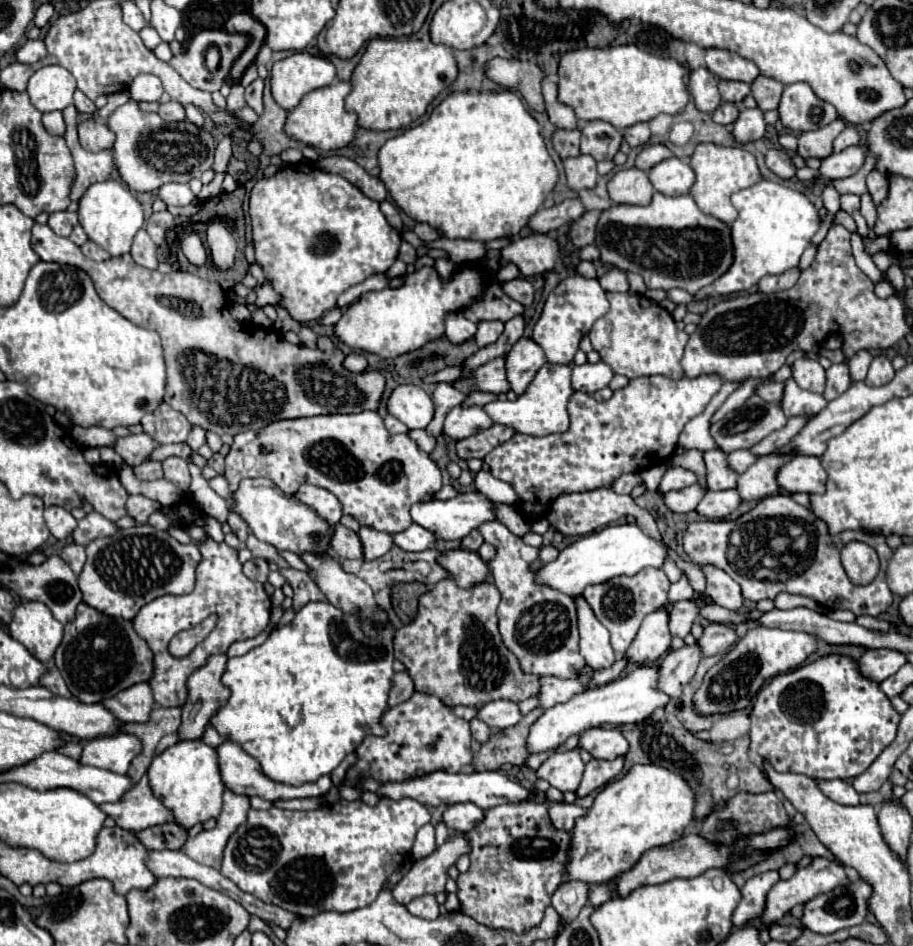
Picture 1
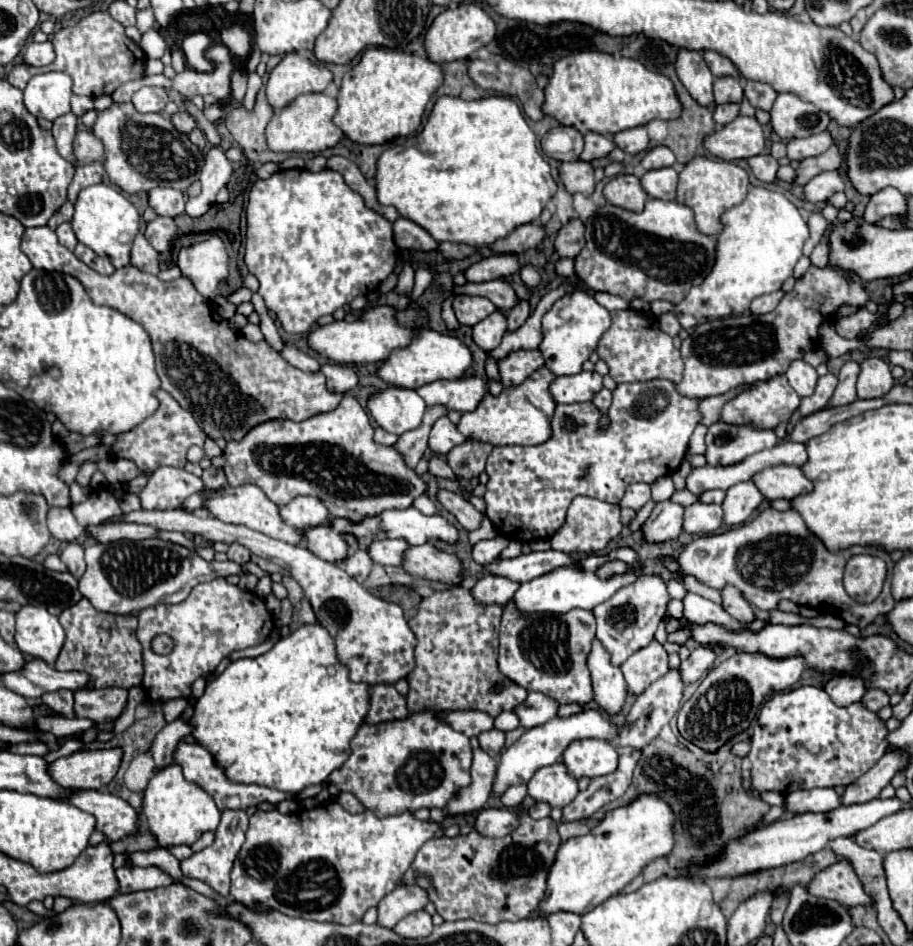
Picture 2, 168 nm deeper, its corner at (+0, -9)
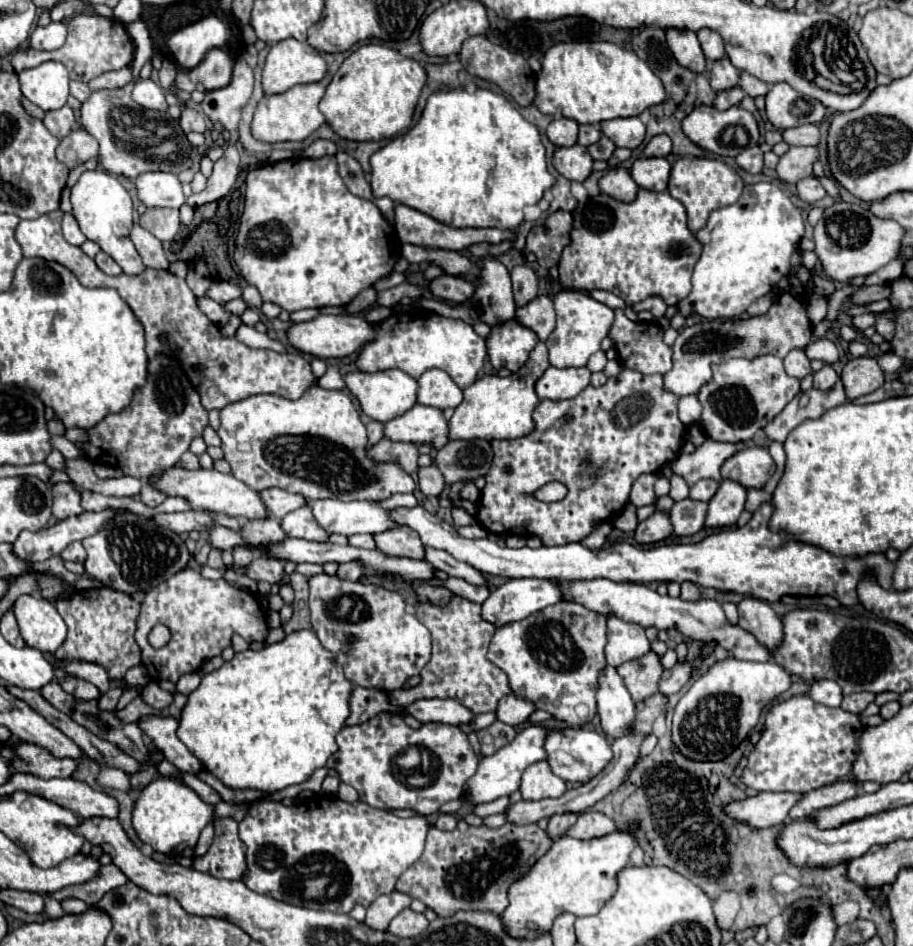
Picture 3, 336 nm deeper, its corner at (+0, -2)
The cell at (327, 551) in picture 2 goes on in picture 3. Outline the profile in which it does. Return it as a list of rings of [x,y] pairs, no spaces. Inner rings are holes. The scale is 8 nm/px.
[[[308,505],[298,507],[296,511],[290,511],[282,519],[282,529],[286,531],[288,537],[298,537],[298,539],[308,539],[308,541],[326,541],[328,533],[318,527],[312,509]]]

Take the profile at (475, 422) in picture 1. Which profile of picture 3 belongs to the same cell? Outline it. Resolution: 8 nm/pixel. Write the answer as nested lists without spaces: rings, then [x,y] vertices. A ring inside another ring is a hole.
[[[414,405],[382,425],[384,437],[390,441],[434,443],[436,449],[442,449],[448,441],[448,421],[442,417],[442,411],[426,405]]]

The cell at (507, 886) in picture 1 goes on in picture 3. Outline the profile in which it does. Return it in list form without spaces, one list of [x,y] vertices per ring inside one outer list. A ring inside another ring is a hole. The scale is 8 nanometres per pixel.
[[[460,821],[454,831],[430,827],[422,857],[398,877],[396,889],[412,899],[420,899],[438,917],[450,917],[460,909],[500,915],[508,903],[506,891],[510,883],[520,879],[550,845],[552,839],[536,823],[506,823],[498,829],[490,829],[486,825],[472,827]]]

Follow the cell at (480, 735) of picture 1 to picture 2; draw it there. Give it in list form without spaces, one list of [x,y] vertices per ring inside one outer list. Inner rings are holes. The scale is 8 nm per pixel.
[[[488,730],[488,732],[482,732],[478,736],[478,740],[480,740],[480,748],[484,752],[488,752],[492,758],[500,756],[500,750],[504,746],[504,732],[500,732],[500,730]]]

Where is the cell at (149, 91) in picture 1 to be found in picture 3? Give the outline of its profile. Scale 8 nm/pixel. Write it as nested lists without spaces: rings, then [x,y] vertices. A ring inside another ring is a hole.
[[[140,79],[132,91],[132,99],[146,109],[154,109],[162,113],[168,109],[164,89],[152,79]]]

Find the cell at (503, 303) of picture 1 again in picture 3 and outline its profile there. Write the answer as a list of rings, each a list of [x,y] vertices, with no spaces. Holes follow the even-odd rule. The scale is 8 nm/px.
[[[442,273],[440,277],[430,281],[430,291],[434,297],[440,297],[444,301],[462,303],[474,293],[474,285],[470,281],[464,281],[464,277],[460,275]]]

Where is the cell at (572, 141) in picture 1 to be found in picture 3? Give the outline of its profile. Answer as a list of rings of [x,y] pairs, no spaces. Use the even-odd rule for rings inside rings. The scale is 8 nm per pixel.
[[[556,117],[548,129],[546,129],[548,139],[556,145],[556,147],[570,147],[576,145],[578,139],[578,123],[574,119],[566,119],[566,117]]]

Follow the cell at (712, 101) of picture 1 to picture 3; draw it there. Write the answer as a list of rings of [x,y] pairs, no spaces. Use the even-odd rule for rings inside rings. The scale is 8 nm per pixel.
[[[666,29],[666,43],[682,67],[690,67],[690,71],[706,71],[706,59],[694,31]]]

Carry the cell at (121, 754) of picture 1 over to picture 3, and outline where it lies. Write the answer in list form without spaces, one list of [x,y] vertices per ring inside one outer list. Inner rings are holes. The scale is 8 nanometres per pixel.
[[[32,743],[16,745],[12,761],[14,761],[12,763],[14,771],[38,775],[42,779],[70,777],[74,767],[78,765],[74,759],[56,759],[46,749],[38,747],[38,745],[32,745]]]

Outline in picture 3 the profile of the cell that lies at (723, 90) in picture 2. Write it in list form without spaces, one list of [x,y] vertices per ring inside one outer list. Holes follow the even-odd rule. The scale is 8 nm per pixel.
[[[728,57],[714,61],[714,67],[710,71],[710,85],[714,91],[726,91],[730,87],[736,87],[738,81],[740,81],[740,71],[730,63]]]

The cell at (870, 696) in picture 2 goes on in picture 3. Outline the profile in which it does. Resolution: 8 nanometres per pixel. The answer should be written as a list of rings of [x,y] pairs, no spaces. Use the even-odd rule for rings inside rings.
[[[854,693],[854,695],[846,695],[842,699],[842,709],[848,711],[848,713],[862,713],[866,709],[868,703],[874,701],[874,693]]]

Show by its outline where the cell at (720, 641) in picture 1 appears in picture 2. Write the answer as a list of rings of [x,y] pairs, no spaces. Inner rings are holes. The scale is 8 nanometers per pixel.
[[[696,646],[692,650],[690,658],[680,664],[682,680],[686,684],[692,684],[692,682],[700,680],[712,668],[714,660],[716,660],[716,650],[712,646]]]

